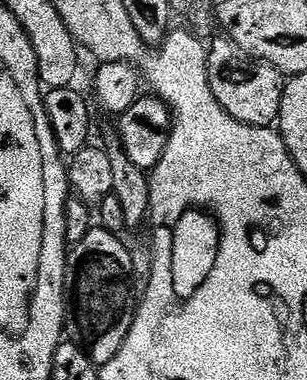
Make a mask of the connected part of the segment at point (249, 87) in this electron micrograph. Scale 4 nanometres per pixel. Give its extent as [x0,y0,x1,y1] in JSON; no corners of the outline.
[206,35,284,127]

